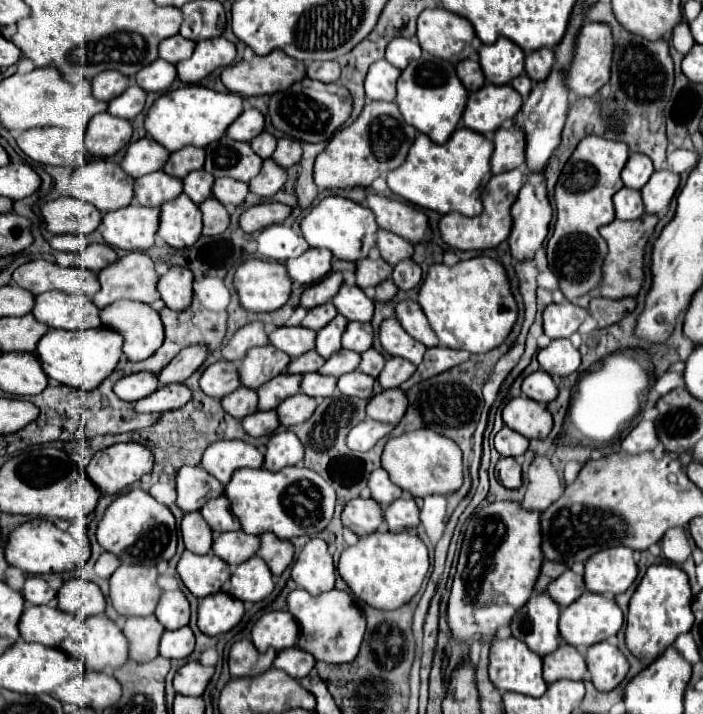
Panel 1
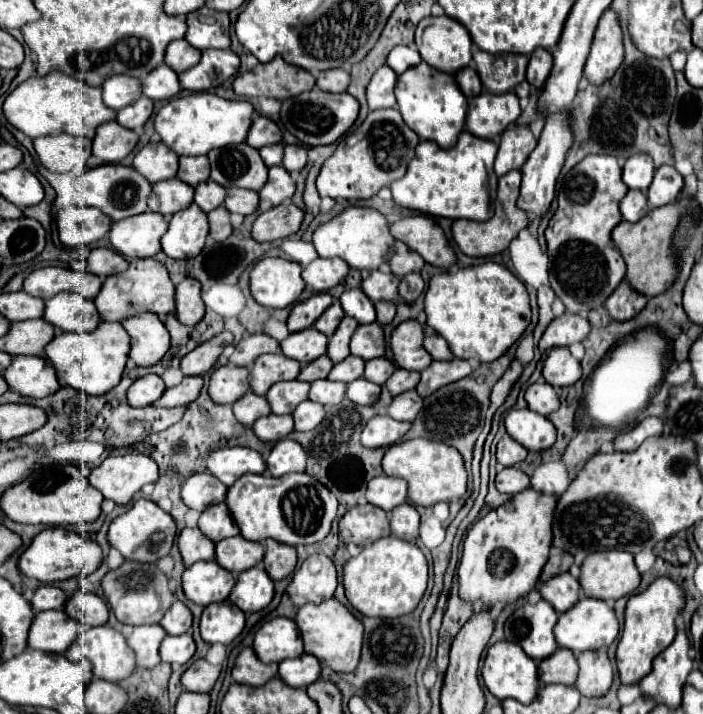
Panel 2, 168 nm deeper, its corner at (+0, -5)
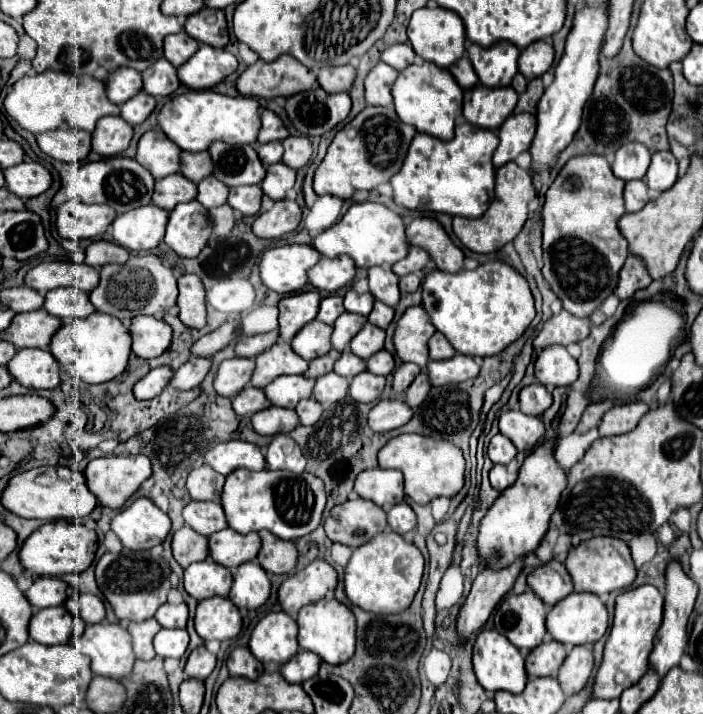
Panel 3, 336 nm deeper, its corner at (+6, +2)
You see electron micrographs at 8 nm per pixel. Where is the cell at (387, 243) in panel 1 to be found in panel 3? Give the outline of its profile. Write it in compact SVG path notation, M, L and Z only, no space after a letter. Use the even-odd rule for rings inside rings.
M411 246L407 258L393 264L393 272L397 276L405 276L405 274L411 274L411 272L421 272L429 260L431 260L431 256L427 256L427 252L423 248Z

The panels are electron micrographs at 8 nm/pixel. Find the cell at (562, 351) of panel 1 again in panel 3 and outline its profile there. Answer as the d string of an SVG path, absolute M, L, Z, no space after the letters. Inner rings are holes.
M549 346L535 360L535 378L547 388L569 386L577 374L577 360L563 346Z

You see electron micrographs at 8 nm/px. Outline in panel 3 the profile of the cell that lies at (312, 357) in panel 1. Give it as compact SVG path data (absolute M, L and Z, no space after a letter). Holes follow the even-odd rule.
M331 350L329 354L311 360L311 362L309 362L309 370L305 372L305 378L319 378L319 376L331 372L331 370L333 370L333 364L335 364L335 360L337 360L339 356L341 356L341 354L339 354L337 350Z

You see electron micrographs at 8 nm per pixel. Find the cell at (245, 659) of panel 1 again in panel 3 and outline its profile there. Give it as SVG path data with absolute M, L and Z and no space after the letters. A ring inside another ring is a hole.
M235 648L229 654L227 668L229 668L231 676L241 676L247 680L255 680L263 672L263 664L259 664L259 660L255 660L255 656L251 656L249 648Z

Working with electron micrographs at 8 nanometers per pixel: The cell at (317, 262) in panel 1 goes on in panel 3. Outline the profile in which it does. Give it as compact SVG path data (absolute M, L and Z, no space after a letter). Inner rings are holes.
M323 256L319 264L315 264L309 270L309 282L317 290L337 292L339 288L347 286L355 278L355 270L357 266L349 256L339 256L339 258Z

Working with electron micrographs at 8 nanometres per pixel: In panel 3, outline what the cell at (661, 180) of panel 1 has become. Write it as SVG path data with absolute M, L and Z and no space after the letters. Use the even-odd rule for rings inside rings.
M669 150L653 154L645 182L653 192L665 192L677 182L677 160Z

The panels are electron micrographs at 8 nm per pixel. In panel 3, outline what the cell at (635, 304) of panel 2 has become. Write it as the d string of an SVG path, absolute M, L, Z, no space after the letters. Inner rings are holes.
M629 254L627 260L625 260L625 266L621 268L619 284L617 284L615 294L617 294L621 300L625 300L625 298L631 298L637 290L647 288L651 282L653 282L653 278L647 274L645 262L639 260L639 256Z

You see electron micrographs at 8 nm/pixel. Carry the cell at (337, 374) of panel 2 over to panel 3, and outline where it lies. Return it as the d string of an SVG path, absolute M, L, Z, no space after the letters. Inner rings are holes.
M345 350L341 354L341 358L335 362L335 372L341 374L341 376L345 376L345 378L353 378L353 376L365 372L365 370L367 370L365 360L361 360L359 356L355 356L351 350Z

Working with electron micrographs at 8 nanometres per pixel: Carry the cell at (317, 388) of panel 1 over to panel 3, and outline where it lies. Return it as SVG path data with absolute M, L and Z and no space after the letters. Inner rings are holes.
M329 372L329 374L323 374L317 378L313 398L327 406L327 404L343 400L347 390L349 390L349 378L343 378L335 372Z

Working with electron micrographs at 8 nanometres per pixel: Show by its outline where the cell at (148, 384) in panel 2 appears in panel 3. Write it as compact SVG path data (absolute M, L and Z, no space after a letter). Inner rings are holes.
M169 366L153 368L145 378L141 378L135 384L135 398L137 400L149 400L149 398L159 396L171 378L173 378L173 370Z

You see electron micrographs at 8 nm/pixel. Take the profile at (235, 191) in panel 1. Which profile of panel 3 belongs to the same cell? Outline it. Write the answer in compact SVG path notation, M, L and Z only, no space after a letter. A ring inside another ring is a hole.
M239 186L231 188L227 204L239 210L243 216L253 216L261 208L261 198L263 198L261 186Z

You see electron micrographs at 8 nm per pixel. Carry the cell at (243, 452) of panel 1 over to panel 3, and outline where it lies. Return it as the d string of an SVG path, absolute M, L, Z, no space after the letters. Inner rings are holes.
M229 440L211 448L205 454L205 464L209 464L215 472L227 476L237 468L263 470L265 458L255 444L243 440Z

